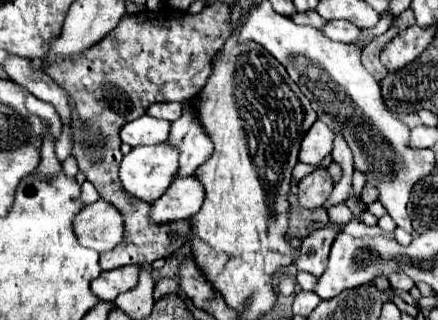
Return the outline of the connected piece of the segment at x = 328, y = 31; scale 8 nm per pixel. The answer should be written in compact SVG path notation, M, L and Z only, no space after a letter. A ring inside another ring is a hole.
M328 21L324 27L322 27L322 33L326 37L330 37L332 41L340 41L340 43L354 43L360 35L360 29L350 23L350 21Z

